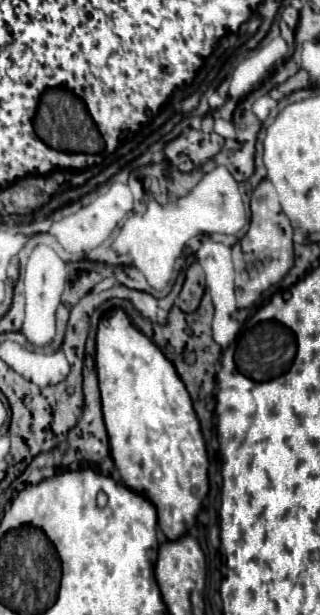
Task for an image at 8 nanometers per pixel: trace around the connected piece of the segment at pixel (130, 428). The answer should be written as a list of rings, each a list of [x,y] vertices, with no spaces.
[[[114,307],[110,317],[98,324],[95,369],[101,396],[104,423],[110,437],[110,455],[122,481],[136,493],[144,493],[156,507],[162,533],[172,539],[186,533],[194,523],[202,499],[208,493],[208,453],[200,431],[192,399],[178,377],[174,365],[164,357],[158,345],[134,327],[122,307]]]

